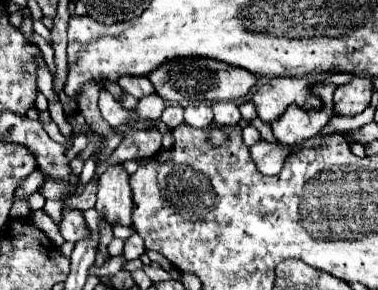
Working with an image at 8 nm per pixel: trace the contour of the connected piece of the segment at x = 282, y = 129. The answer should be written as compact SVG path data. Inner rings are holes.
M321 81L315 83L317 95L323 99L323 109L319 111L305 111L297 105L287 107L287 111L271 123L273 135L283 145L297 145L313 135L317 135L333 117L333 91L335 85L323 85Z

